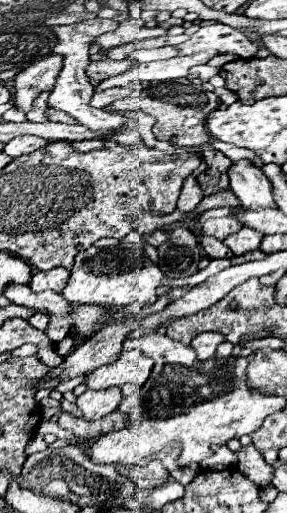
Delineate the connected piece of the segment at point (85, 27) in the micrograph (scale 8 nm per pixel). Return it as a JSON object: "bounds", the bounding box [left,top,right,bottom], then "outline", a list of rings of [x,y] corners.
{"bounds":[49,19,135,145],"outline":[[[87,19],[87,21],[79,21],[79,23],[73,23],[73,25],[55,25],[51,27],[51,31],[55,31],[57,35],[57,47],[55,51],[63,55],[63,69],[55,81],[55,87],[49,95],[49,107],[55,107],[59,111],[65,111],[69,113],[71,117],[75,117],[79,123],[83,123],[85,127],[97,131],[97,129],[111,129],[113,135],[109,139],[113,139],[115,143],[129,143],[133,145],[135,143],[135,129],[127,127],[127,119],[117,115],[117,113],[107,113],[103,109],[95,109],[89,105],[95,89],[91,87],[89,79],[85,77],[85,67],[89,65],[89,45],[103,33],[107,31],[113,31],[117,27],[115,21],[111,19]]]}

